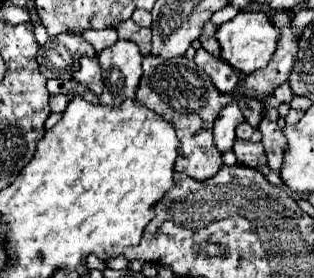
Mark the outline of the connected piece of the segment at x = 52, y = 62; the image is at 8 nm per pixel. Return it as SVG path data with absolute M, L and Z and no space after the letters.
M60 33L56 37L50 37L40 47L38 65L48 79L70 79L76 73L76 67L80 67L80 55L96 55L96 51L88 41L84 41L84 37Z

